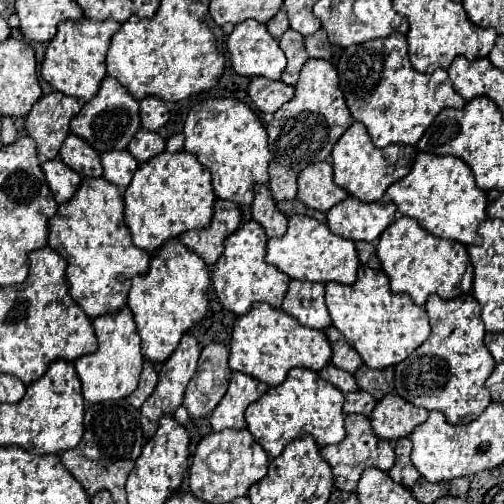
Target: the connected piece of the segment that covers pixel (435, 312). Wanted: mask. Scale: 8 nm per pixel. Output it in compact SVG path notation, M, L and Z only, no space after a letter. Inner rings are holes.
M470 293L450 301L430 295L424 309L430 317L432 335L406 361L396 365L396 393L426 411L442 411L450 425L470 423L490 405L484 383L494 367L492 355L484 345L486 331L480 319L480 305Z

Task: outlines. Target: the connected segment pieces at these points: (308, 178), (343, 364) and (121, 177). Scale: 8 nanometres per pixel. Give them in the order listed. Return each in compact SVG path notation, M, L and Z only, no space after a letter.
M326 161L312 163L298 175L298 199L306 207L326 213L346 197L348 193L334 183L332 165Z
M328 327L326 331L326 337L330 339L332 343L332 365L338 367L338 369L344 369L344 371L350 371L350 373L356 373L358 367L362 365L362 357L358 355L358 351L354 351L344 335L340 331L336 331L336 327Z
M108 151L106 155L102 155L102 167L102 177L108 183L128 187L138 169L138 161L128 151Z

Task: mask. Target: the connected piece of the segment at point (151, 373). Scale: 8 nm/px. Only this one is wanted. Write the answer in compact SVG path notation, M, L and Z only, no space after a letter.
M150 361L144 363L144 369L142 369L142 375L140 375L140 383L138 383L138 389L128 397L128 403L136 409L142 407L142 403L152 395L154 387L158 383L158 371L156 371L156 365L152 365Z

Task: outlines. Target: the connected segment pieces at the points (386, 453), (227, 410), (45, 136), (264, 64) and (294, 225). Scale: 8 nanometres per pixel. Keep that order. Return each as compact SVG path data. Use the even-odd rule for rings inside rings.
M346 415L346 439L338 445L326 445L320 449L320 455L326 459L326 463L332 467L334 473L334 485L340 491L356 491L358 479L366 467L376 467L382 471L388 471L394 465L394 449L390 441L378 439L372 431L370 419L364 415Z
M238 371L232 373L230 387L210 417L212 431L244 429L246 427L246 421L244 421L246 407L254 403L256 399L260 399L266 391L268 391L266 383L258 379L250 379L248 375L242 375Z
M52 91L34 103L26 117L26 131L36 141L38 155L44 159L56 159L64 139L70 133L70 121L80 113L76 97Z
M244 21L234 27L228 39L232 67L244 77L280 79L286 57L278 41L258 21Z
M292 215L288 221L290 223L284 237L268 241L266 261L270 265L286 273L290 279L300 279L300 281L314 281L314 283L336 281L342 285L352 285L356 281L358 251L354 247L354 241L346 241L338 235L332 235L328 225L312 217Z

